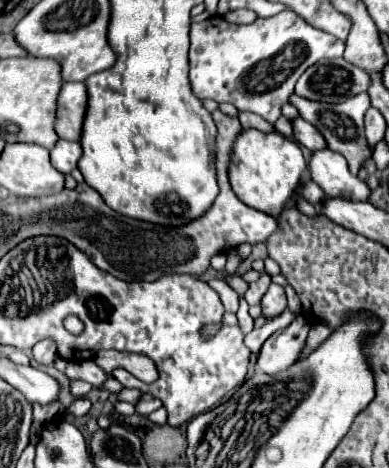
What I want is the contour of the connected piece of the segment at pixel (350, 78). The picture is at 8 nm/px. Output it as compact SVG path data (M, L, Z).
M344 57L322 59L308 67L296 83L296 95L322 101L340 103L370 87L370 75L362 67L352 65Z

